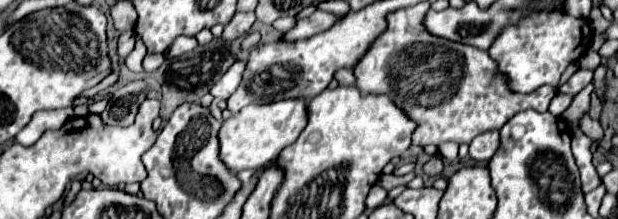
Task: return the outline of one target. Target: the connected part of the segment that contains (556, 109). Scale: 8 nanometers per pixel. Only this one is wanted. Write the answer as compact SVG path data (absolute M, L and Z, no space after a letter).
M557 93L552 99L548 111L559 117L570 105L573 97L570 95Z

